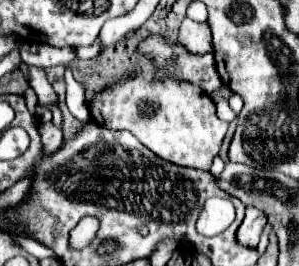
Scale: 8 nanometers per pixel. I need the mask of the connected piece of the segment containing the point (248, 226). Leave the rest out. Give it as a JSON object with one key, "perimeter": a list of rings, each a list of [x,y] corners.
{"perimeter":[[[247,206],[245,220],[243,220],[243,224],[239,226],[239,230],[237,230],[237,240],[239,240],[239,244],[243,244],[243,246],[247,246],[247,248],[257,248],[265,224],[267,224],[265,214],[263,214],[261,210],[253,208],[253,206]]]}

